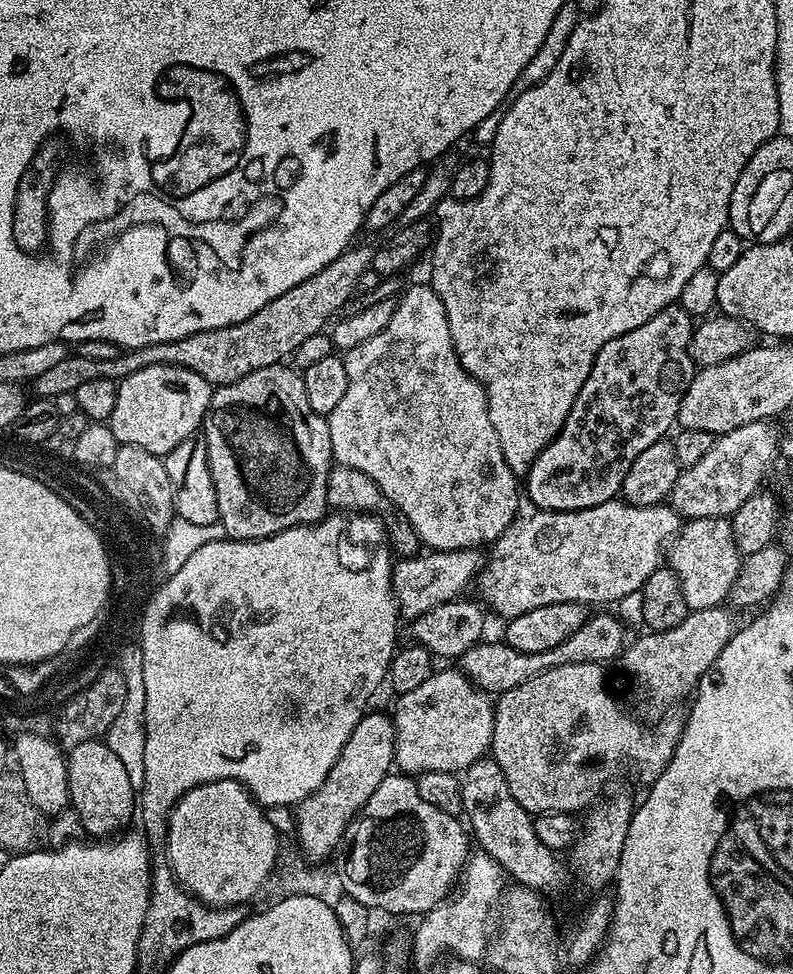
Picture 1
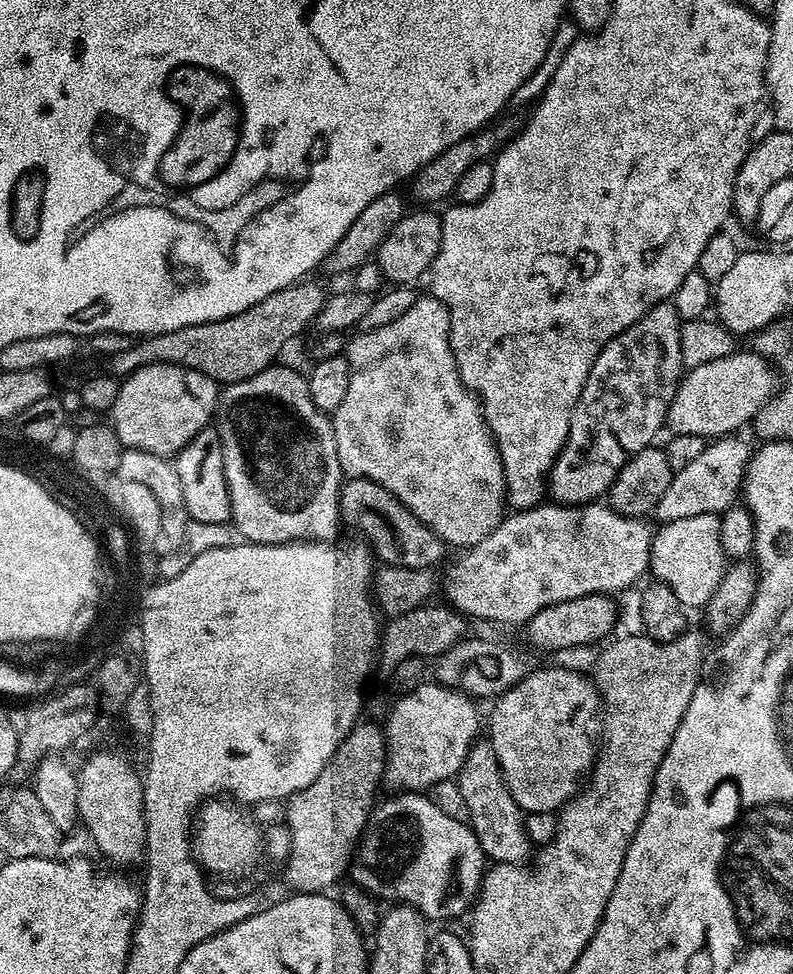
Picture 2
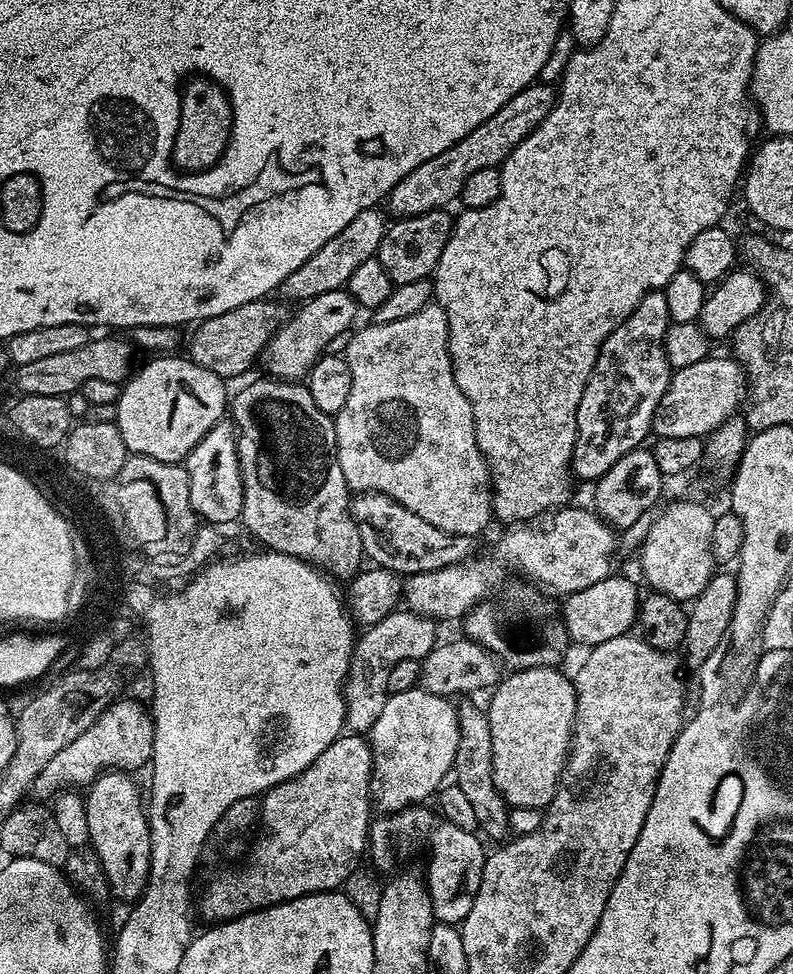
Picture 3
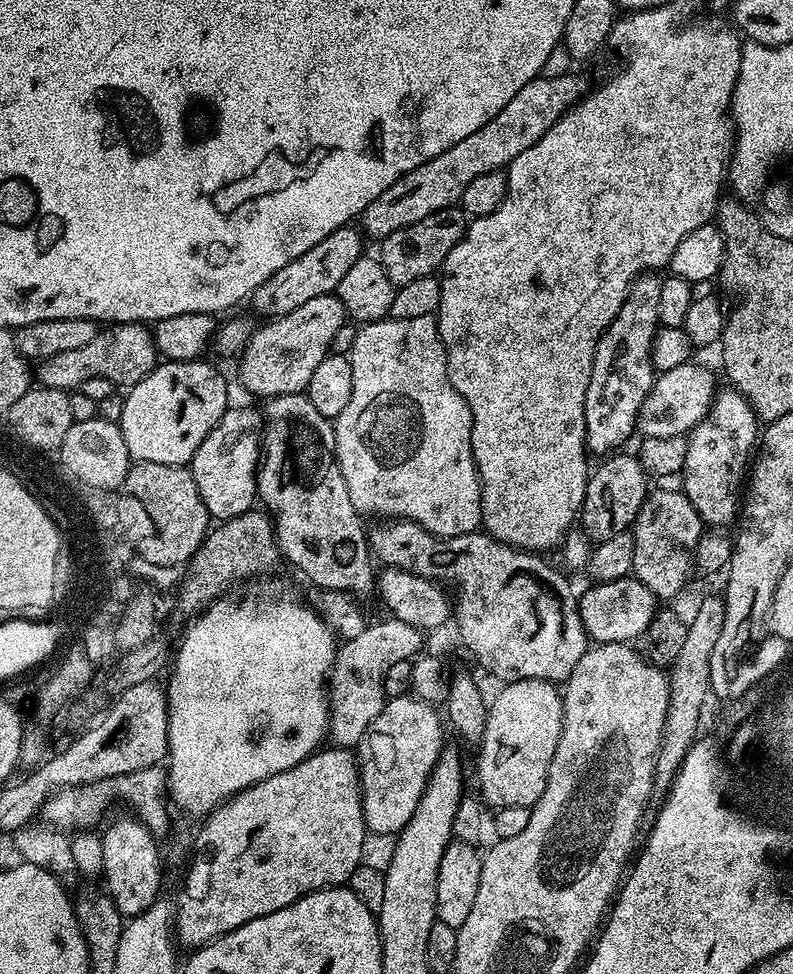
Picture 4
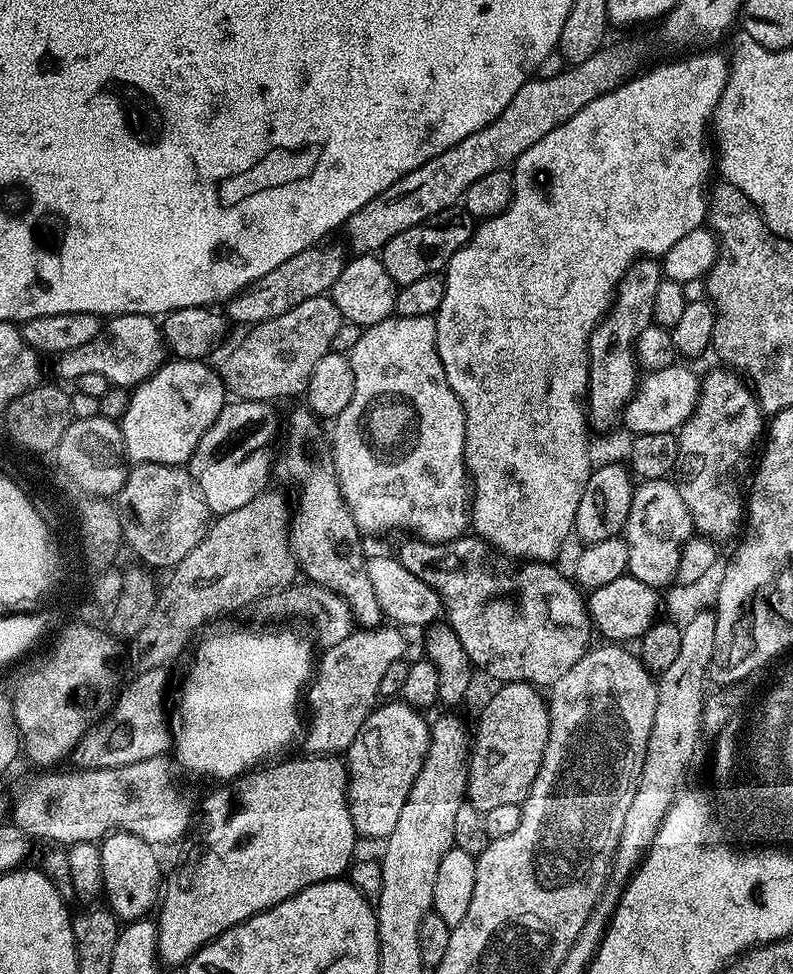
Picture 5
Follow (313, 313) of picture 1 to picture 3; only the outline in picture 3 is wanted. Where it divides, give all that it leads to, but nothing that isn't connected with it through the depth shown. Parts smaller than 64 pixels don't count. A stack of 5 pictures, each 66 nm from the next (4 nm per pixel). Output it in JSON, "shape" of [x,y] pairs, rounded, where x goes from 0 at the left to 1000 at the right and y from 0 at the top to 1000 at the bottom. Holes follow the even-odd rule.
{"shape":[[[343,306],[332,308],[322,308],[309,313],[298,314],[294,318],[285,319],[284,322],[271,323],[270,326],[253,330],[242,340],[240,351],[237,353],[237,368],[246,372],[247,375],[255,376],[257,379],[265,380],[267,383],[275,384],[284,390],[291,390],[295,386],[305,385],[310,380],[315,379],[320,372],[327,371],[332,364],[333,357],[339,350],[343,349],[354,335],[363,329],[366,318],[357,309],[343,309]]]}

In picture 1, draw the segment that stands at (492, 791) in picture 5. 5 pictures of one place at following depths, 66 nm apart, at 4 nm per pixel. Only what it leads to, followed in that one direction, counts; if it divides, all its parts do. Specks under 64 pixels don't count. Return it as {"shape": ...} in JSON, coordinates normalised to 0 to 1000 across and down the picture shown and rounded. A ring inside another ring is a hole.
{"shape":[[[754,682],[699,684],[658,700],[658,704],[648,704],[648,708],[629,711],[623,723],[625,736],[618,776],[628,782],[633,795],[638,795],[643,815],[665,834],[735,835],[763,816],[767,804],[784,796],[787,789],[802,792],[812,807],[821,807],[847,780],[858,761],[859,740],[837,739],[828,747],[816,747],[796,739],[762,703],[762,688]]]}

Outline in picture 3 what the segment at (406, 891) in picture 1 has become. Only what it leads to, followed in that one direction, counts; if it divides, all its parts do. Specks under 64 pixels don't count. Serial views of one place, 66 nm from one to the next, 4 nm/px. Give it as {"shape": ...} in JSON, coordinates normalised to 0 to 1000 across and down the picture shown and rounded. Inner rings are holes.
{"shape":[[[580,848],[555,850],[550,858],[537,862],[540,870],[540,899],[537,907],[545,923],[547,940],[556,949],[579,951],[585,948],[593,930],[608,910],[608,893],[613,882],[613,871],[605,868],[607,859],[600,854],[589,854]]]}

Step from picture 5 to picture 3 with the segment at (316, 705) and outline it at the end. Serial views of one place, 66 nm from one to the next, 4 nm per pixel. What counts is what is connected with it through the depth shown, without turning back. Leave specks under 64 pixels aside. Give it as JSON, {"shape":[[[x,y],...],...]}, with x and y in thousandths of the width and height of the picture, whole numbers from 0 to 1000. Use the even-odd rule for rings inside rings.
{"shape":[[[513,626],[492,629],[482,639],[465,641],[453,650],[449,663],[444,667],[444,679],[439,694],[434,697],[434,738],[436,747],[444,754],[468,753],[477,733],[491,714],[492,688],[508,678],[533,678],[549,665],[551,638],[540,632]]]}

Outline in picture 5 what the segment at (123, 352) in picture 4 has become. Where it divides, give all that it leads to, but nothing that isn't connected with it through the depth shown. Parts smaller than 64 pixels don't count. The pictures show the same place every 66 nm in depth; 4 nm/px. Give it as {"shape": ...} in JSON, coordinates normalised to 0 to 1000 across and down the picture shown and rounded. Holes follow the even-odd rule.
{"shape":[[[159,322],[142,324],[127,336],[126,342],[113,351],[87,361],[74,362],[71,382],[77,391],[93,392],[103,384],[129,384],[137,395],[165,399],[180,394],[206,375],[212,368],[211,354],[207,352],[206,338],[190,324]]]}

